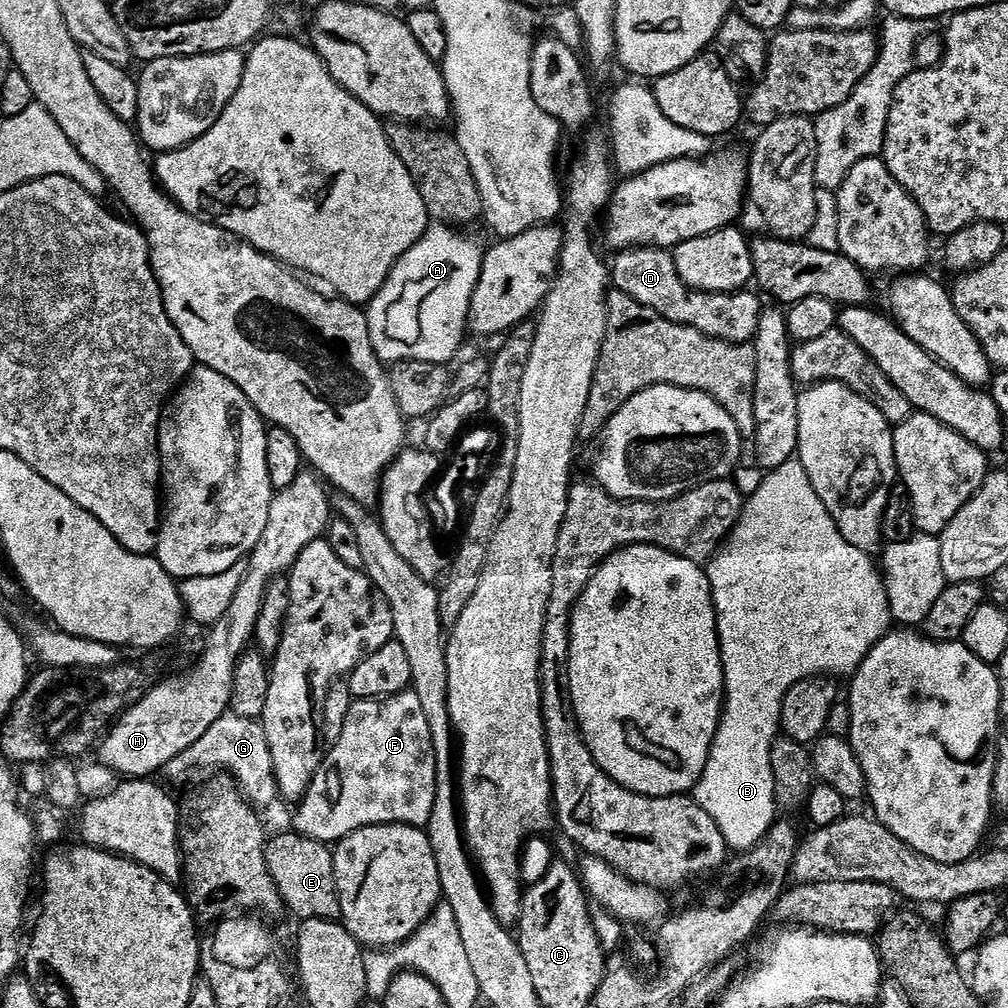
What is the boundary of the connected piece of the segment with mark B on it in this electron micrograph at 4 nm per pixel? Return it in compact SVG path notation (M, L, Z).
M793 458L787 460L782 466L771 469L752 496L745 499L744 508L740 511L740 517L736 520L735 526L728 533L724 543L717 548L716 555L706 565L708 585L712 591L712 604L716 607L716 632L720 635L720 657L724 663L724 710L720 713L720 725L716 731L708 761L702 770L700 781L696 783L694 799L698 806L702 806L702 810L706 810L706 814L710 814L710 818L714 818L714 822L718 822L718 830L722 830L722 838L726 838L728 847L733 853L747 852L754 847L764 837L766 830L770 830L770 826L778 819L770 750L781 731L782 702L788 691L798 682L811 676L851 677L860 669L870 650L874 650L876 643L887 636L893 627L894 621L890 614L888 595L884 589L884 578L877 561L875 564L872 559L869 553L858 550L858 546L850 546L850 542L842 538L834 518L826 510L826 506L822 506L822 498L818 498L814 486L810 486L810 474L806 474L799 459Z

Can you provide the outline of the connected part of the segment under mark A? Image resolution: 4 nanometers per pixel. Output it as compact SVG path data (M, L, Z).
M442 223L429 227L420 241L398 258L376 297L366 305L370 338L381 362L393 365L401 360L421 360L447 365L448 360L457 359L456 351L464 340L464 331L467 333L470 328L470 302L474 298L474 286L478 286L485 254L478 241L460 232L463 231Z

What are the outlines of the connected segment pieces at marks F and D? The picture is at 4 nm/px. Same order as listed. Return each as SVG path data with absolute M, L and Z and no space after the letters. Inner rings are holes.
M409 690L397 696L388 696L385 700L356 700L350 706L350 714L346 714L342 738L327 749L307 794L299 801L295 831L332 846L346 839L351 832L375 824L409 824L427 829L430 810L434 810L434 762L429 723L416 692Z
M637 246L617 251L615 256L616 261L610 264L611 287L634 298L634 302L662 314L662 318L670 322L690 326L702 334L731 344L746 344L755 337L762 311L761 297L755 291L699 292L688 288L674 266L671 251L663 248Z

